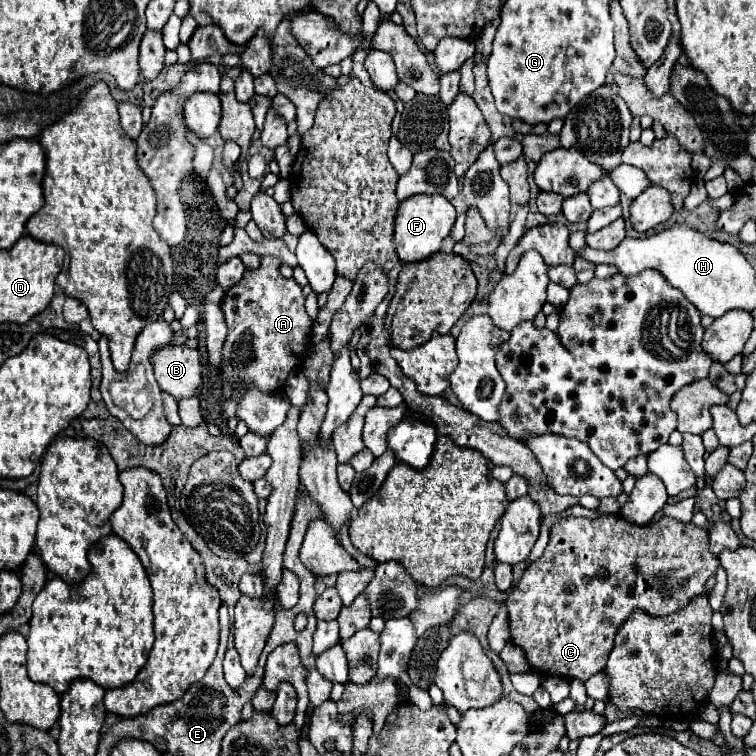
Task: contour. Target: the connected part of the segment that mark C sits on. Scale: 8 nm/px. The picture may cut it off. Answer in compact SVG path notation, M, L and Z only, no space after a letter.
M616 514L598 520L560 518L552 526L544 554L526 568L518 586L508 592L506 610L512 642L524 650L528 662L540 674L586 680L604 668L616 628L624 622L626 614L634 608L652 616L666 616L680 610L688 600L704 592L706 580L714 576L718 566L718 558L708 548L708 530L696 528L692 522L684 524L662 516L652 524L636 526Z

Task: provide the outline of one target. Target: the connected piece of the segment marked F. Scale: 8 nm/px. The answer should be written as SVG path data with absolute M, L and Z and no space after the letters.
M414 194L400 202L394 220L396 254L404 262L422 262L442 248L442 240L450 234L456 220L454 206L440 194Z

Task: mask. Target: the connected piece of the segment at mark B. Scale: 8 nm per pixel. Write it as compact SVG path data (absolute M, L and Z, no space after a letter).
M160 346L152 354L158 386L174 398L196 396L202 386L200 352L186 346Z

